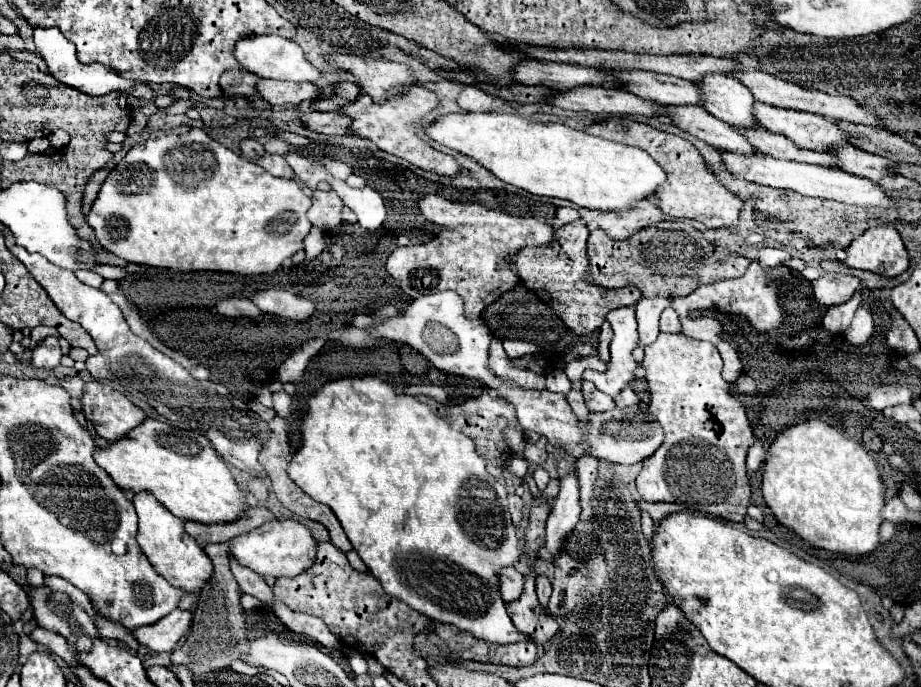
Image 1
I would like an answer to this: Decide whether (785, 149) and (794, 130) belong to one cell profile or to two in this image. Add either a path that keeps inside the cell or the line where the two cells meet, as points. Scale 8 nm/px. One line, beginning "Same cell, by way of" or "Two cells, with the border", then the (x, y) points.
Two cells, with the border (761, 127), (786, 136), (797, 144), (799, 148), (806, 148), (815, 152), (833, 152)

